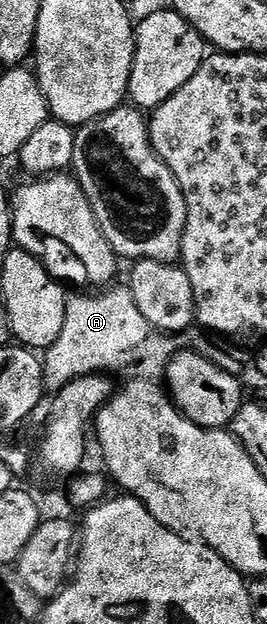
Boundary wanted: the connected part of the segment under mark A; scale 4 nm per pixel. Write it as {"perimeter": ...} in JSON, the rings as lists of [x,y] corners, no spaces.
{"perimeter":[[[108,286],[97,296],[68,296],[66,322],[62,322],[62,334],[58,342],[51,344],[43,353],[44,387],[49,393],[62,391],[79,376],[132,372],[137,380],[159,381],[168,371],[168,363],[181,350],[191,350],[217,364],[226,374],[243,377],[244,364],[231,356],[224,348],[211,344],[207,335],[196,330],[169,334],[152,328],[138,306],[134,306],[132,291],[126,286]]]}

